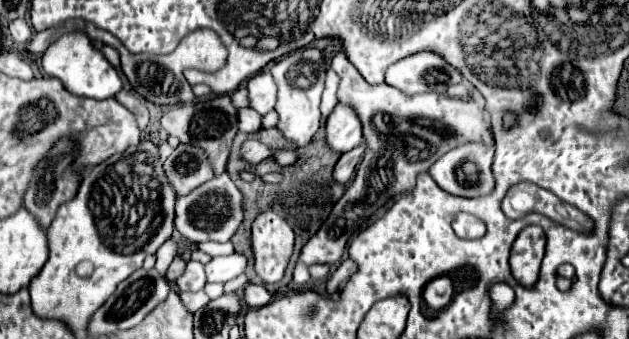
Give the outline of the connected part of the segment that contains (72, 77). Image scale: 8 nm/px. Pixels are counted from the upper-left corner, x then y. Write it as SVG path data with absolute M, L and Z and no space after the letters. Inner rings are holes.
M70 31L58 37L42 55L42 69L62 81L62 85L78 97L114 97L122 89L122 79L118 71L106 61L106 57L92 45L90 37L82 31Z

